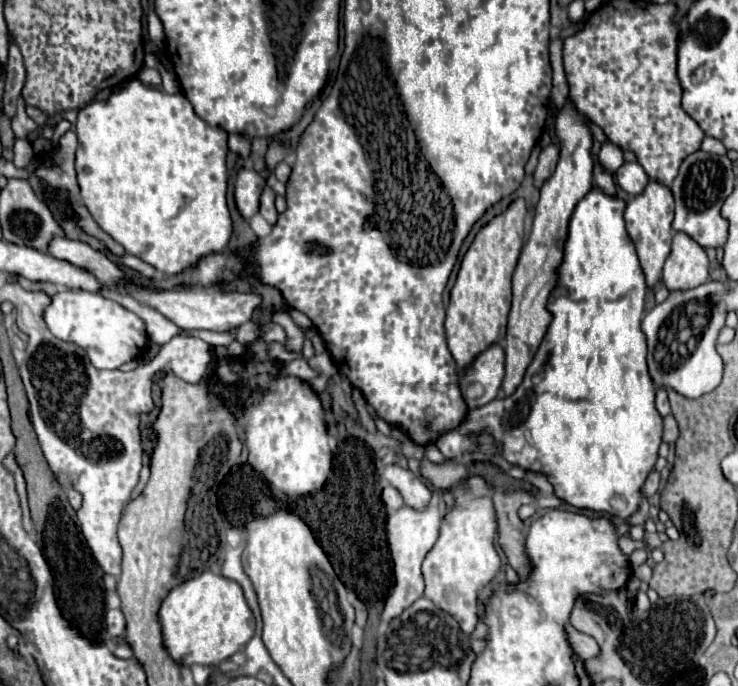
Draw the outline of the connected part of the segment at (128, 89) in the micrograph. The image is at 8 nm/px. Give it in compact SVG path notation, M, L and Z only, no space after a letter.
M138 78L128 81L118 91L113 91L106 101L92 101L84 109L78 111L76 119L76 135L80 147L76 149L76 173L78 173L78 185L82 193L82 201L88 207L90 215L98 223L98 227L108 233L114 241L118 241L130 255L140 257L142 261L150 263L154 269L158 269L164 275L176 275L192 265L204 255L220 253L228 247L228 239L232 233L232 221L226 207L226 153L228 153L228 133L220 127L210 127L200 117L196 117L190 101L182 95L168 95L164 90L151 87L142 83Z

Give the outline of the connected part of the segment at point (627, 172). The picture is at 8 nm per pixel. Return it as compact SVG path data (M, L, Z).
M624 163L616 171L616 181L628 193L628 197L636 197L646 189L650 177L646 175L646 171L640 163Z

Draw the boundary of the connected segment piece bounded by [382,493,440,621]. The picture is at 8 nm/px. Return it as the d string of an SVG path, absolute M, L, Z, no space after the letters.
M432 493L432 499L430 499L426 509L416 511L416 509L404 505L388 519L386 533L388 533L390 555L392 555L392 561L394 561L396 585L394 585L394 589L392 589L392 593L390 593L388 601L386 601L382 621L390 621L392 617L398 617L408 605L412 605L412 601L416 601L424 593L424 579L422 579L420 565L422 565L428 549L432 549L432 545L436 543L436 537L440 533L438 501L440 501L440 497L436 493Z

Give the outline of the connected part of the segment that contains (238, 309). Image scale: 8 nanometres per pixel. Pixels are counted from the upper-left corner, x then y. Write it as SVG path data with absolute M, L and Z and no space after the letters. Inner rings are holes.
M136 289L130 293L138 301L146 301L150 307L160 311L180 329L208 329L208 331L234 331L246 321L252 319L252 311L260 305L260 295L256 293L238 293L238 291L204 291L204 289Z

